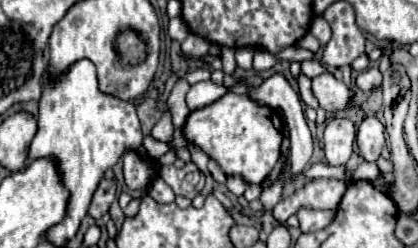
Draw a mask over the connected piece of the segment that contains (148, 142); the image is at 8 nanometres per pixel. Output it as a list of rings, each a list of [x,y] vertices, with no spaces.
[[[147,135],[147,137],[143,139],[143,147],[145,147],[145,151],[147,151],[153,159],[157,159],[157,157],[161,157],[161,155],[165,155],[165,153],[169,151],[169,145],[167,145],[167,143],[157,141],[157,139],[151,137],[151,135]]]

